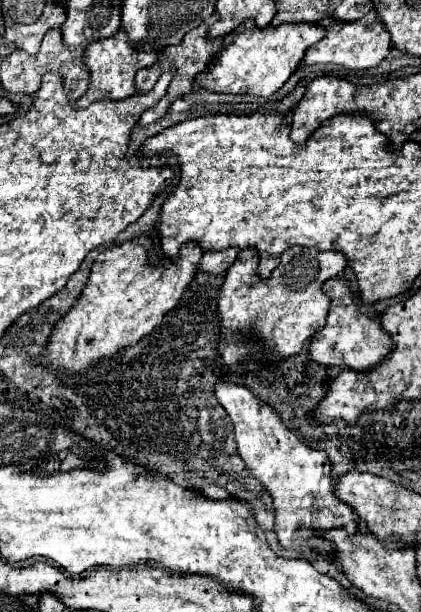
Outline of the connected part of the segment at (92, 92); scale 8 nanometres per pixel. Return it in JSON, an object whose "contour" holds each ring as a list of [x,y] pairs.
{"contour":[[[120,31],[116,35],[112,35],[112,39],[104,39],[104,43],[92,43],[92,47],[86,47],[86,53],[84,53],[84,65],[90,71],[88,91],[74,103],[74,107],[86,109],[94,101],[104,101],[104,99],[118,101],[118,99],[130,97],[134,93],[136,71],[142,67],[150,67],[156,59],[158,59],[158,55],[134,49],[132,43],[128,43],[128,39],[124,39],[124,35],[120,35]]]}

